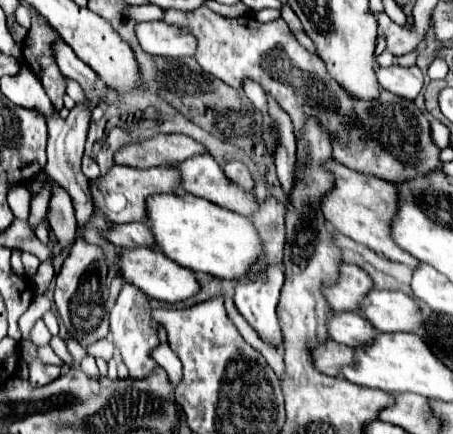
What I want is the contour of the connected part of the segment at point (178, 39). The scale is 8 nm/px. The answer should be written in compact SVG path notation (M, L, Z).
M166 21L138 23L136 35L142 49L150 55L162 57L192 57L196 51L196 39L188 29L170 25Z

